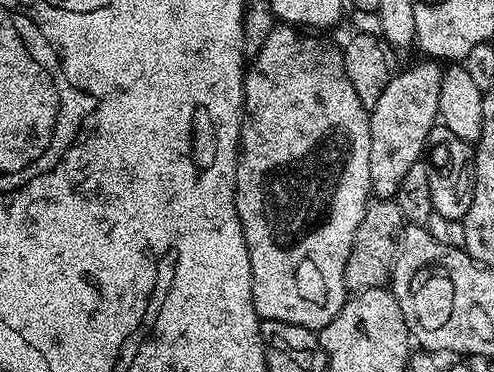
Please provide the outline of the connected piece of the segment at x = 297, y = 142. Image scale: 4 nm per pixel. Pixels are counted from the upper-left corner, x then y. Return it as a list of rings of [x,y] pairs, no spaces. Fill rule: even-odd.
[[[280,23],[269,34],[259,55],[246,69],[243,77],[243,133],[239,135],[239,161],[235,179],[235,205],[241,230],[245,234],[245,246],[249,250],[251,259],[253,278],[251,301],[255,313],[263,320],[289,322],[293,326],[312,330],[324,328],[329,322],[333,322],[333,318],[337,318],[337,314],[349,299],[349,289],[345,282],[345,262],[349,262],[353,234],[357,234],[357,226],[361,226],[361,218],[365,218],[365,206],[373,196],[369,182],[369,130],[371,129],[369,110],[361,106],[361,98],[357,98],[357,93],[353,91],[353,82],[349,82],[349,74],[345,74],[342,47],[338,43],[330,44],[319,36],[322,35],[308,34],[290,24]]]

